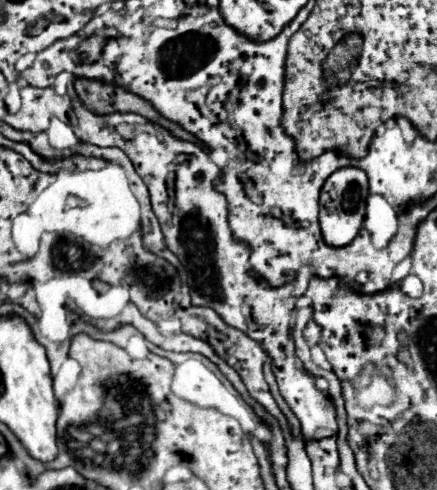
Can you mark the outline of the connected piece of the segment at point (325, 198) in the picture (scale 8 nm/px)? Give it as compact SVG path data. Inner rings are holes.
M346 166L328 176L328 180L320 190L320 228L328 244L344 246L354 240L366 214L366 196L368 196L368 178L364 170Z

